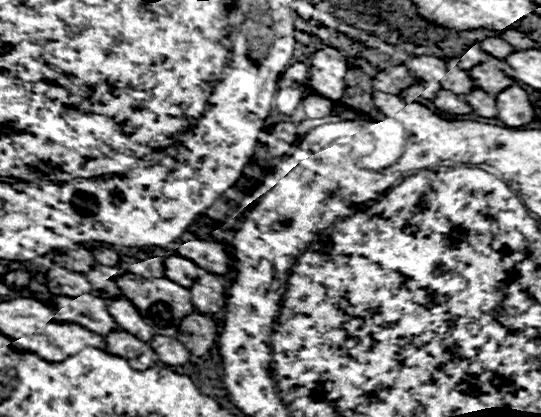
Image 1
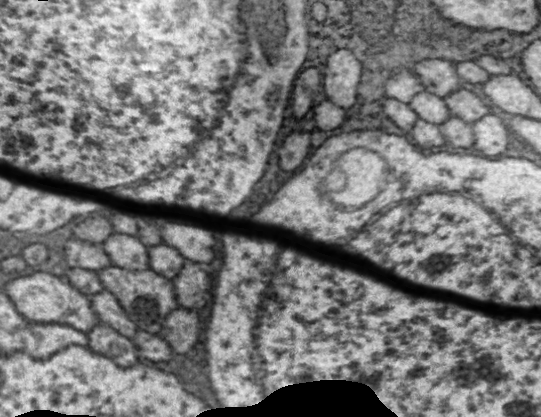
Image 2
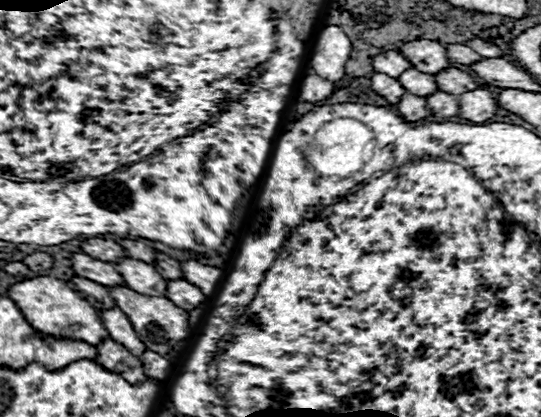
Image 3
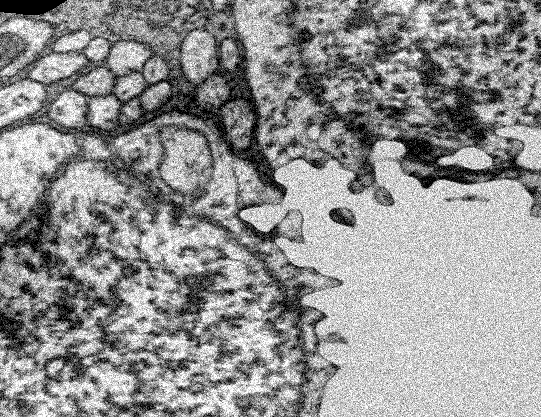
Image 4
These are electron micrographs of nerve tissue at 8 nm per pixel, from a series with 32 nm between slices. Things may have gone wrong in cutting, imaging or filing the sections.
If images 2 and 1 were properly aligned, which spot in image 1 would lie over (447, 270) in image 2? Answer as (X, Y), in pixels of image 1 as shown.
(468, 242)

